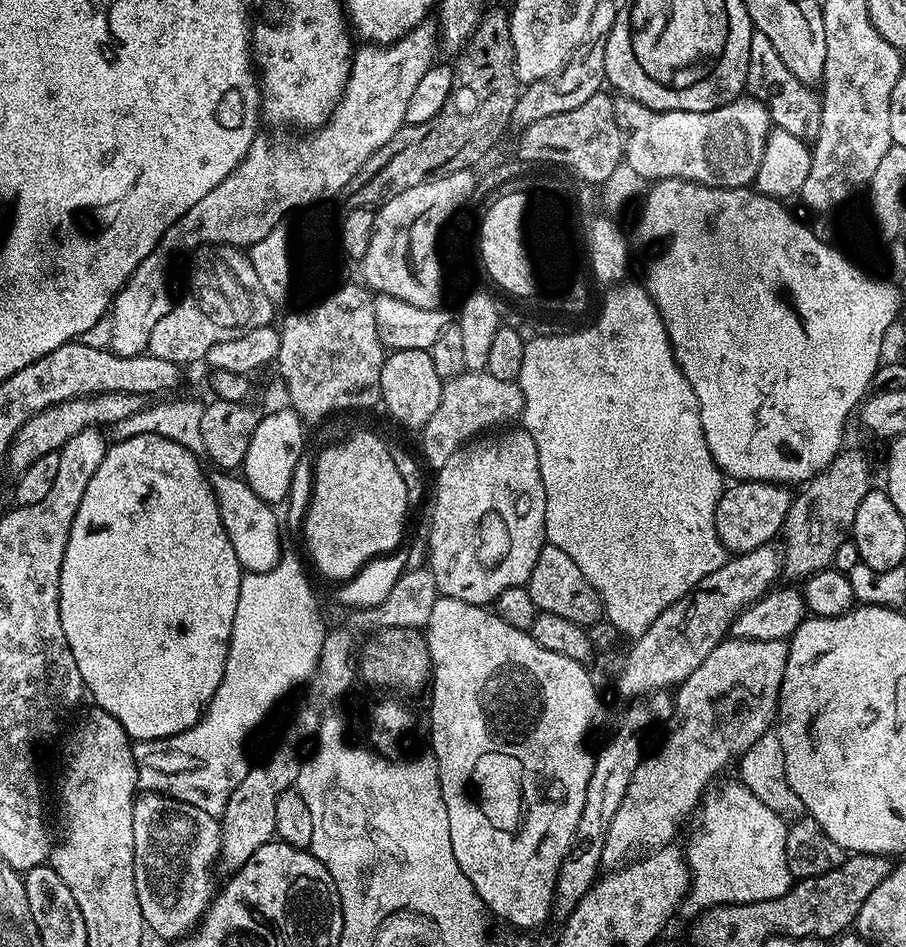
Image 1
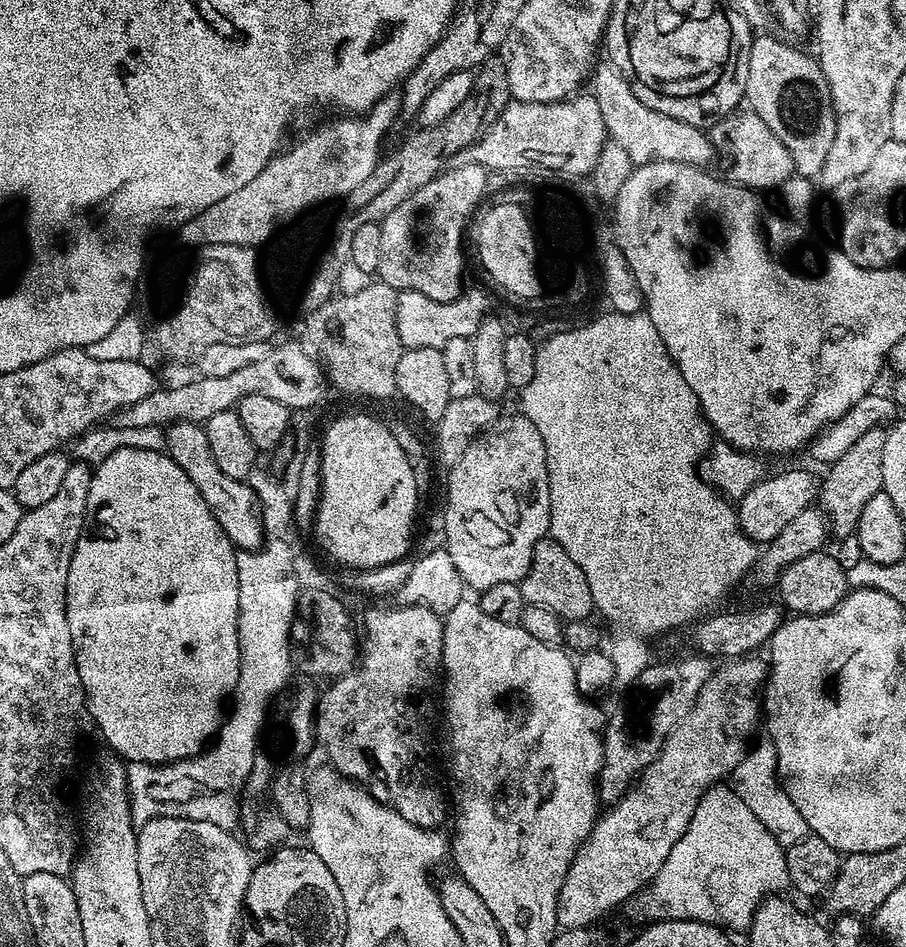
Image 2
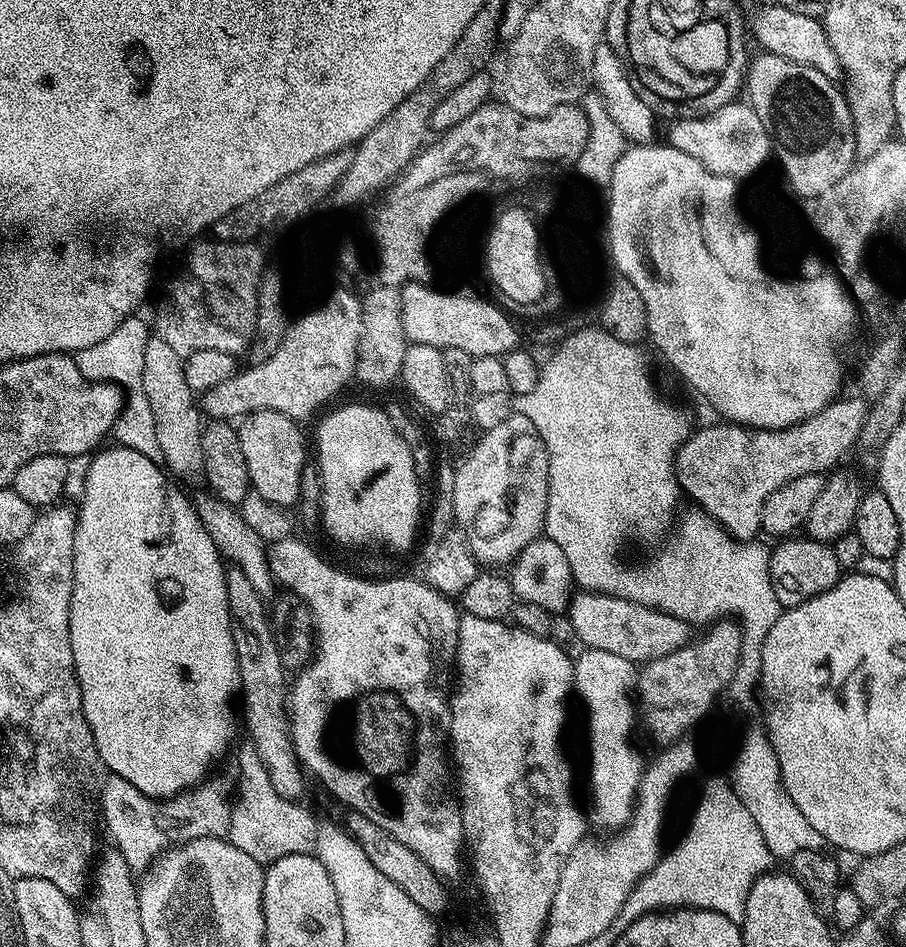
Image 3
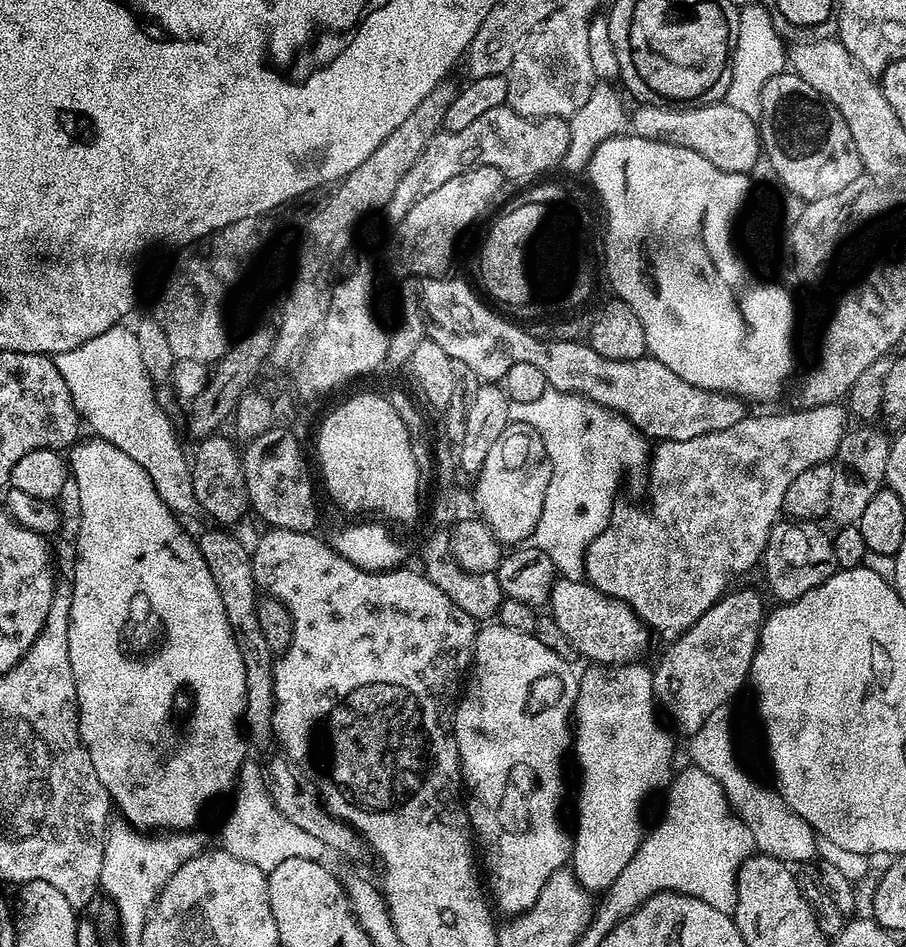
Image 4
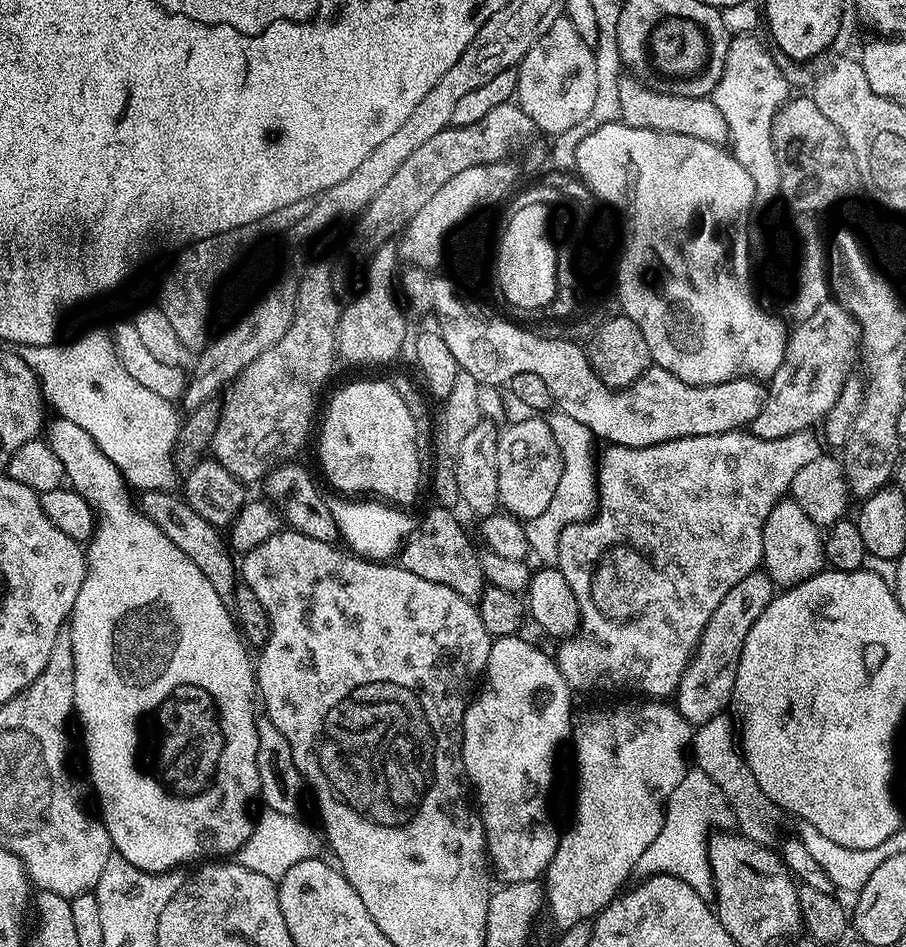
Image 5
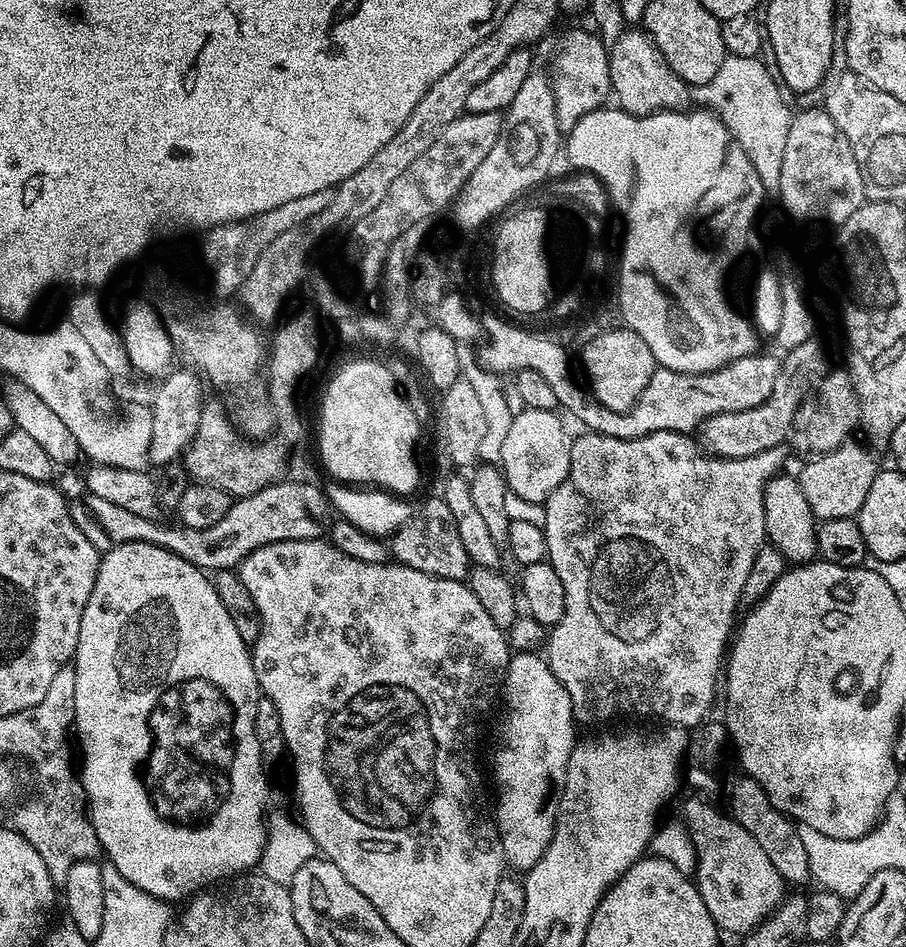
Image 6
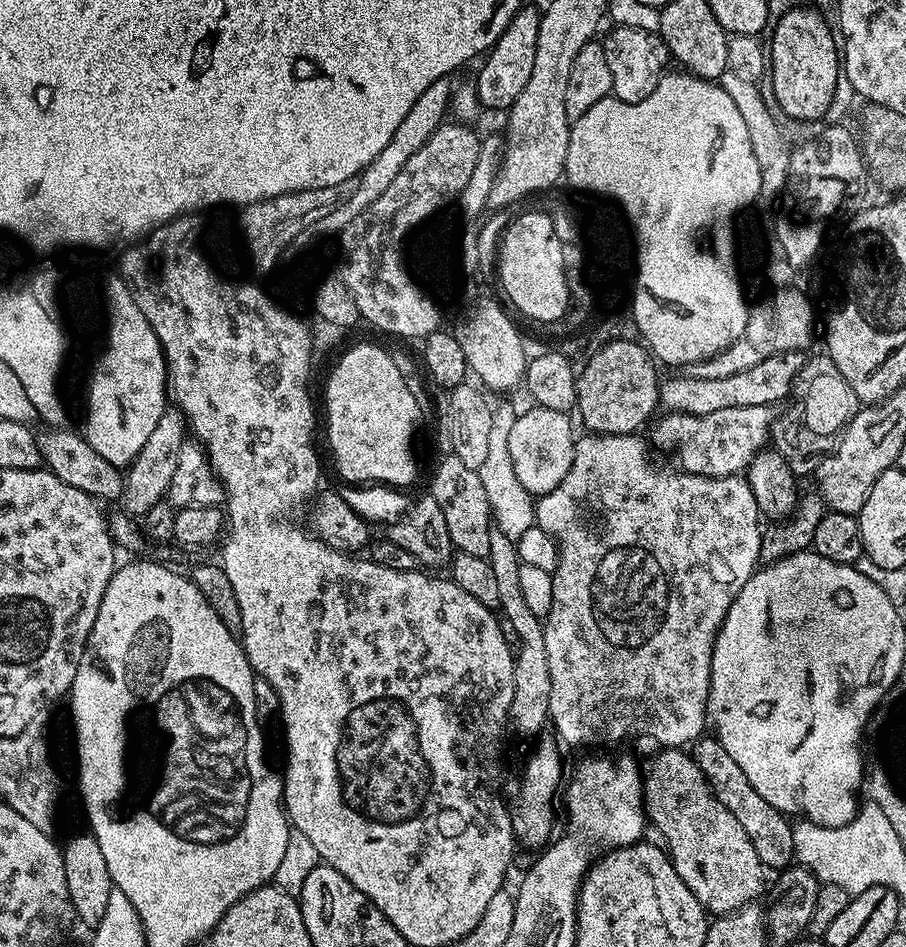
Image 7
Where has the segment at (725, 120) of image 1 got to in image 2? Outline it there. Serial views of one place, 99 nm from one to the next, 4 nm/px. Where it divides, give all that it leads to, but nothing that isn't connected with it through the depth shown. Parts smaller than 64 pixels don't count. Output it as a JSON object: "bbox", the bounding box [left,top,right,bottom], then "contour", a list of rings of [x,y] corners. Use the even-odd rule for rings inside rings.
{"bbox":[590,62,714,166],"contour":[[[611,62],[603,63],[595,67],[594,75],[591,77],[593,80],[590,94],[598,102],[598,108],[602,110],[602,120],[606,122],[609,141],[622,146],[622,150],[630,154],[633,165],[665,160],[708,166],[712,160],[714,144],[705,129],[695,128],[686,122],[678,122],[678,118],[670,118],[666,114],[658,114],[658,110],[650,110],[650,106],[638,102],[634,90],[630,90],[626,78],[622,78],[620,71]]]}

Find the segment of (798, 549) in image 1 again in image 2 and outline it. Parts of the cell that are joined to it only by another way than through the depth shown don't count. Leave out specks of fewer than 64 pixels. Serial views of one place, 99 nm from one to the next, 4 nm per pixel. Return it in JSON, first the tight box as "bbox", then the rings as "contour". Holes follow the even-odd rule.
{"bbox":[818,426,888,537],"contour":[[[881,426],[866,430],[838,462],[834,462],[827,469],[828,472],[818,484],[818,500],[822,511],[828,518],[830,532],[833,537],[851,536],[858,526],[858,518],[862,518],[862,506],[874,498],[874,494],[882,491],[882,449],[886,447],[888,428]],[[824,503],[824,504],[823,504]]]}

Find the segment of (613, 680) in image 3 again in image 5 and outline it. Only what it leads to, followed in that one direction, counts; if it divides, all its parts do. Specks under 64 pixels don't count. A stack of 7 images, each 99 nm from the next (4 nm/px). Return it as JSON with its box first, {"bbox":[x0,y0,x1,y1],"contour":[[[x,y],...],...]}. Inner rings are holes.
{"bbox":[542,698,694,930],"contour":[[[640,698],[637,699],[637,704],[616,704],[613,708],[600,708],[597,712],[592,712],[584,721],[577,723],[574,728],[574,736],[576,732],[576,821],[572,824],[572,829],[568,833],[563,833],[560,836],[560,841],[558,846],[554,850],[554,858],[550,862],[548,871],[544,873],[542,877],[542,883],[544,885],[544,891],[546,893],[546,912],[547,915],[552,915],[552,920],[554,923],[560,927],[560,930],[567,930],[573,928],[575,924],[582,924],[588,921],[591,921],[593,918],[600,915],[601,910],[606,907],[612,900],[615,900],[617,896],[620,895],[622,889],[629,883],[628,879],[633,879],[634,873],[636,871],[636,863],[638,858],[642,858],[642,853],[646,851],[646,846],[650,846],[650,842],[654,842],[654,838],[658,838],[658,830],[662,830],[662,822],[664,821],[664,809],[667,805],[670,794],[674,794],[674,790],[678,786],[678,782],[682,782],[682,778],[688,773],[690,767],[690,745],[692,743],[692,737],[694,735],[693,725],[688,723],[688,719],[683,716],[676,708],[675,703],[665,702],[660,698]]]}

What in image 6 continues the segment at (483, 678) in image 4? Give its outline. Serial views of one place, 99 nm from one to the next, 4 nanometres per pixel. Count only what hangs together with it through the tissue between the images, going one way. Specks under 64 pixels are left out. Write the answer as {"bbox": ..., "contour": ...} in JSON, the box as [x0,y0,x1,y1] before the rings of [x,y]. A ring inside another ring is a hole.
{"bbox":[492,652,578,874],"contour":[[[517,652],[509,659],[502,681],[504,729],[492,756],[496,779],[496,829],[502,842],[504,863],[527,874],[546,854],[556,829],[560,790],[578,731],[572,714],[570,694],[554,678],[547,659],[536,652]]]}

